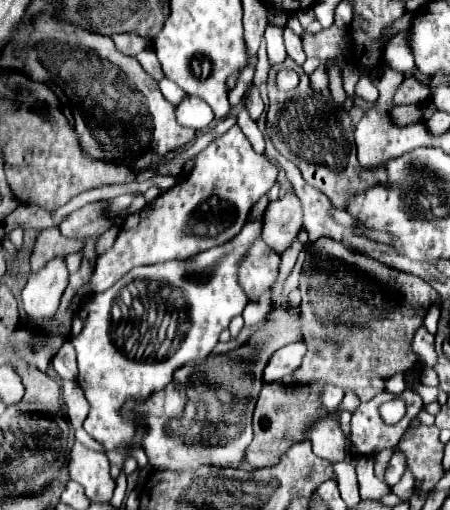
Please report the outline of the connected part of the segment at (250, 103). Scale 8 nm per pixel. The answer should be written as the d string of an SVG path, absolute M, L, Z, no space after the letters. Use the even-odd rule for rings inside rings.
M255 86L249 90L249 96L247 96L245 106L247 106L247 112L251 114L253 120L259 120L263 116L263 100L261 100L259 90Z

